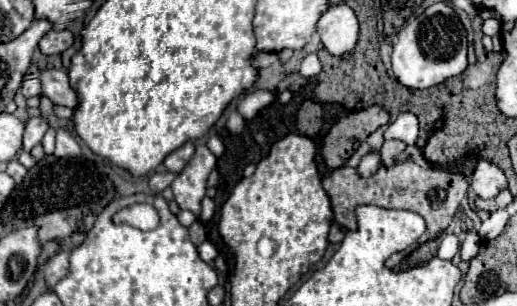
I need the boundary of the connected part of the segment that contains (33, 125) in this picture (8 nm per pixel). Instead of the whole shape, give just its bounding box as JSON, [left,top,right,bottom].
[24,115,48,151]

